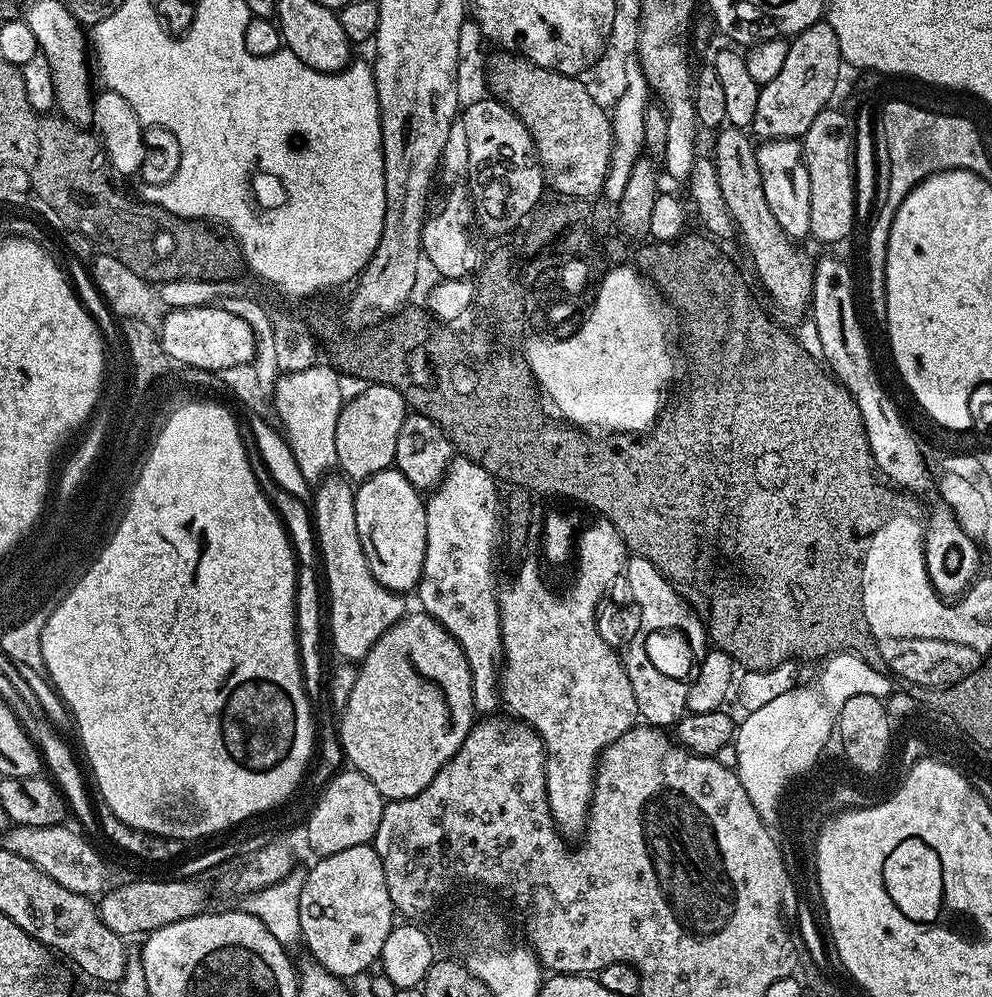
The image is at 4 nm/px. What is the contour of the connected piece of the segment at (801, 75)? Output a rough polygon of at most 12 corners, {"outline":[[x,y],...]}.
{"outline":[[838,34],[791,37],[760,89],[751,135],[800,140],[832,104]]}

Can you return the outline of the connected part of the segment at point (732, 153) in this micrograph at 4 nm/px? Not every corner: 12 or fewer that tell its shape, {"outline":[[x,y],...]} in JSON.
{"outline":[[715,133],[718,184],[760,287],[788,312],[812,299],[813,257],[766,202],[757,145]]}

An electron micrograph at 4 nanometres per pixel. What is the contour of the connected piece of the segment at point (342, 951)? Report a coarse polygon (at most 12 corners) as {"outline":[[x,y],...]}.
{"outline":[[372,844],[308,868],[300,938],[341,978],[394,927]]}

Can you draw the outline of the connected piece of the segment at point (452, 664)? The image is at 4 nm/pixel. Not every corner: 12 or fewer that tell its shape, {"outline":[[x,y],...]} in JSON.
{"outline":[[409,611],[359,661],[338,733],[385,801],[474,723],[460,643]]}

